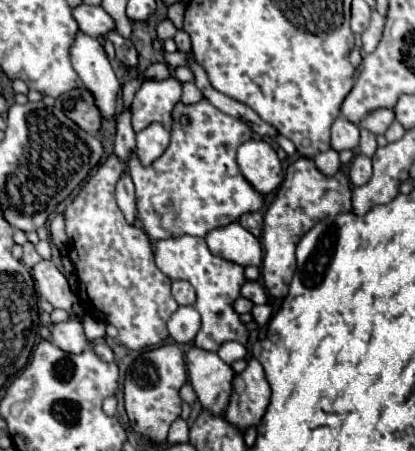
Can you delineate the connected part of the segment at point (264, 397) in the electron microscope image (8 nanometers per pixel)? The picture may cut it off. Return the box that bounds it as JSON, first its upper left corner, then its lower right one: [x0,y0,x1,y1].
[224,357,270,429]

